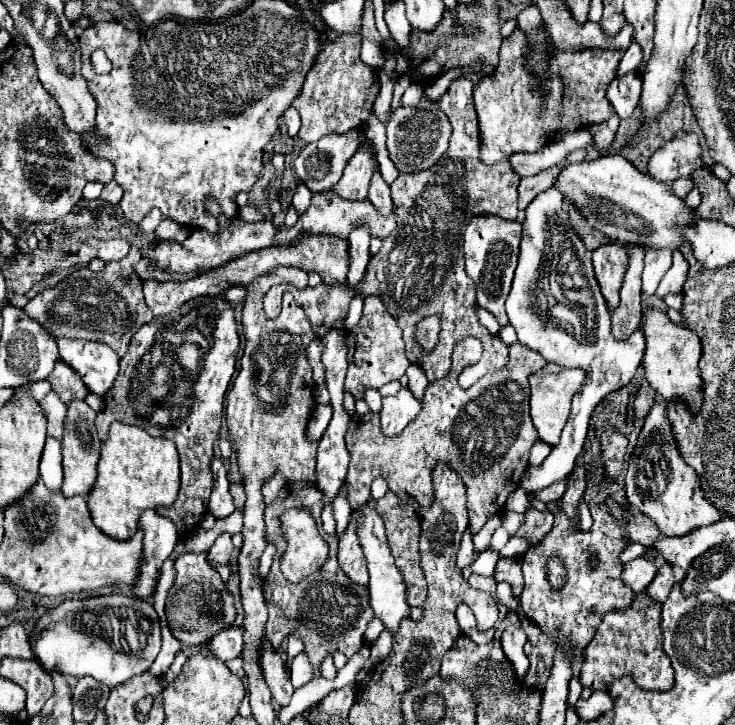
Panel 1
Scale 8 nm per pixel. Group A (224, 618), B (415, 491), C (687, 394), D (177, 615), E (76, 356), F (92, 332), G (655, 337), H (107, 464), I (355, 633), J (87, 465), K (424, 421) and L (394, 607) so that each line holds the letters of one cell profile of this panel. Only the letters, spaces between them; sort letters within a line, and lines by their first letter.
A D
B K
C G
E
F
H
I
J
L

